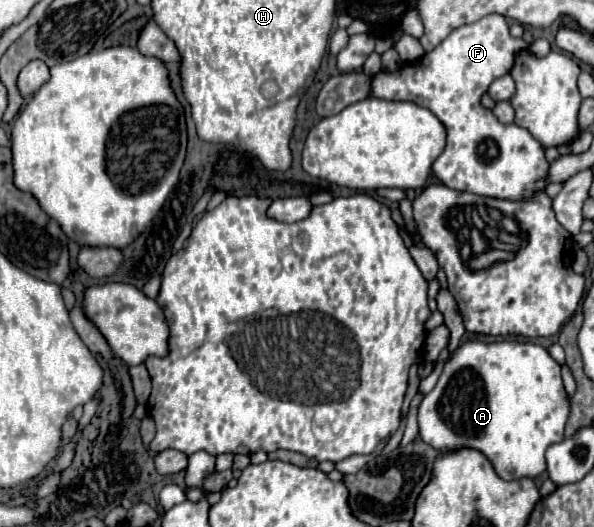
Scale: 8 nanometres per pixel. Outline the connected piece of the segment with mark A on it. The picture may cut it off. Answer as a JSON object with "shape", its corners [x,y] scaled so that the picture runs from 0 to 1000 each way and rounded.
{"shape":[[[788,647],[771,658],[764,677],[747,689],[747,704],[734,734],[710,757],[704,772],[704,814],[714,841],[744,860],[771,852],[801,852],[832,882],[835,898],[852,909],[906,905],[919,894],[916,860],[929,841],[949,833],[949,806],[960,787],[960,753],[943,715],[943,689],[902,651],[872,647]]]}

